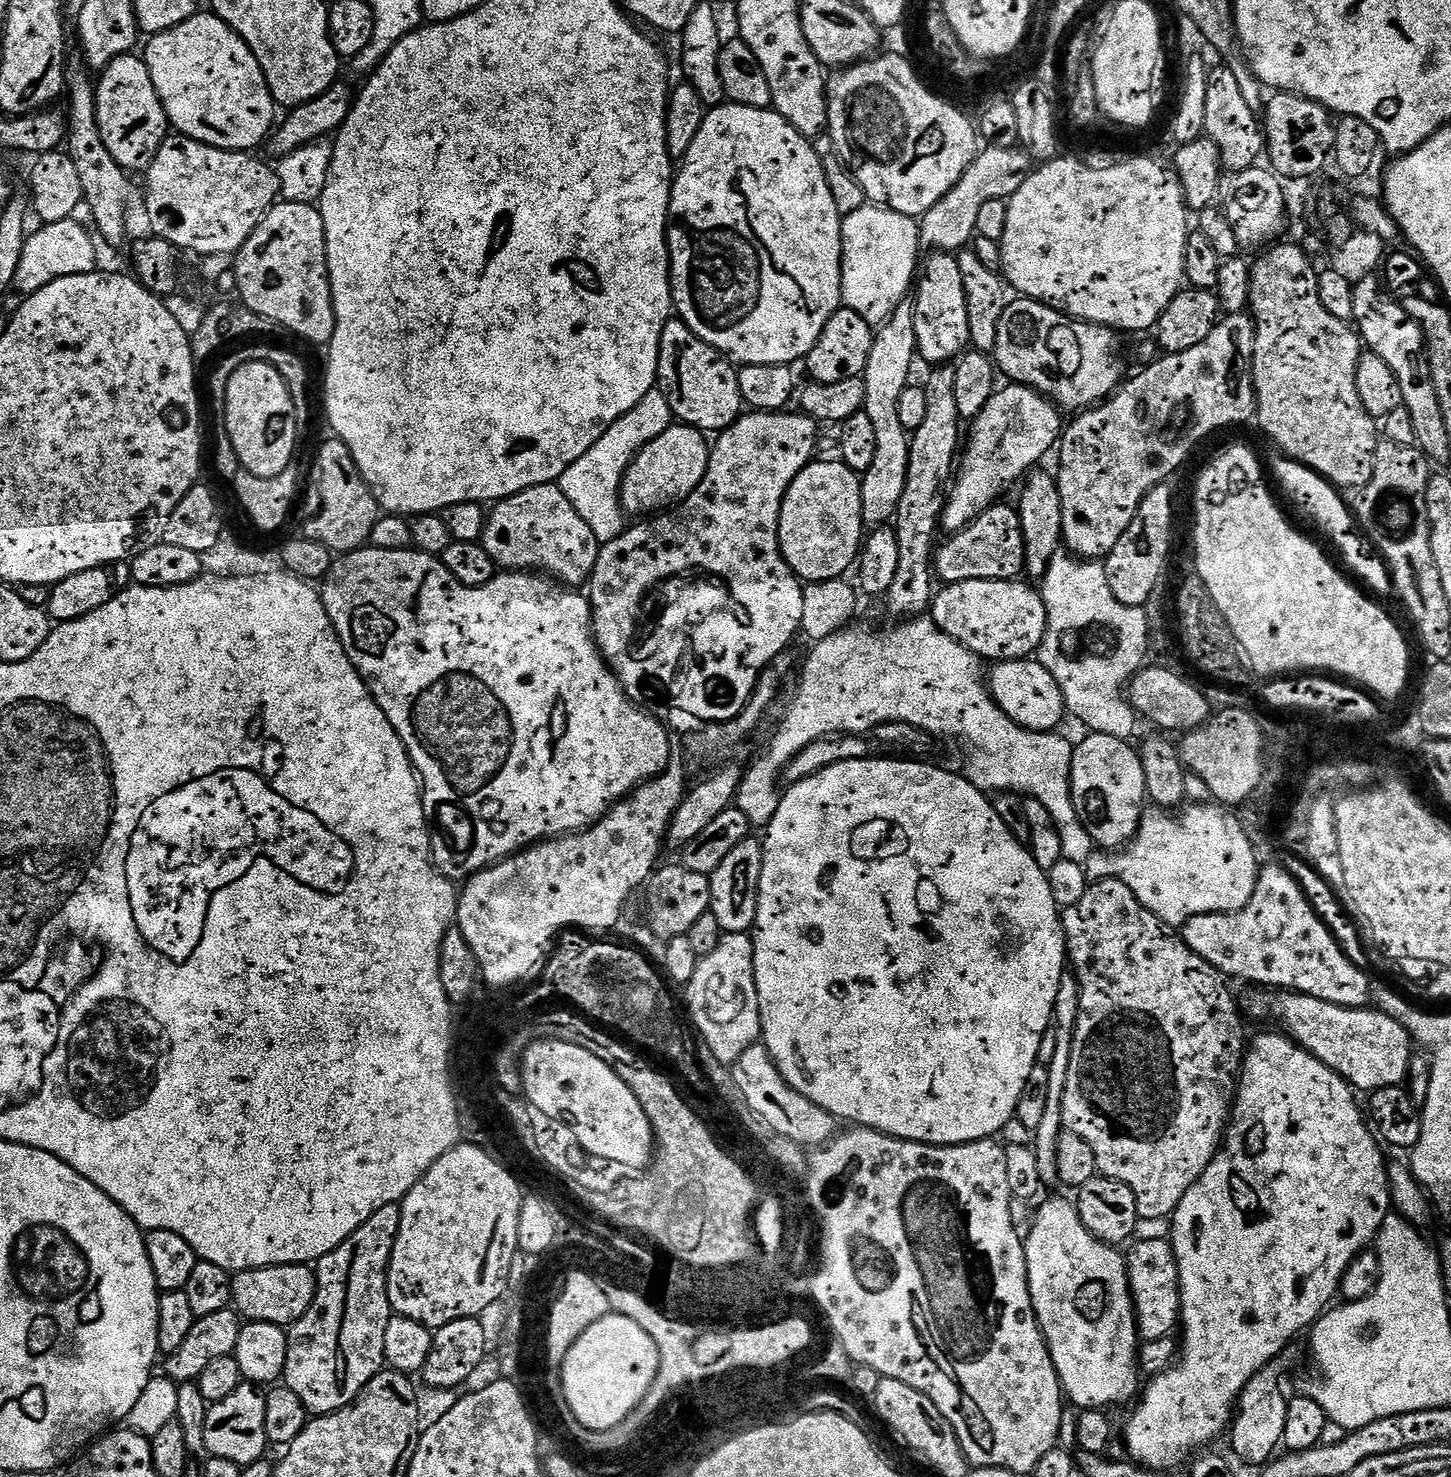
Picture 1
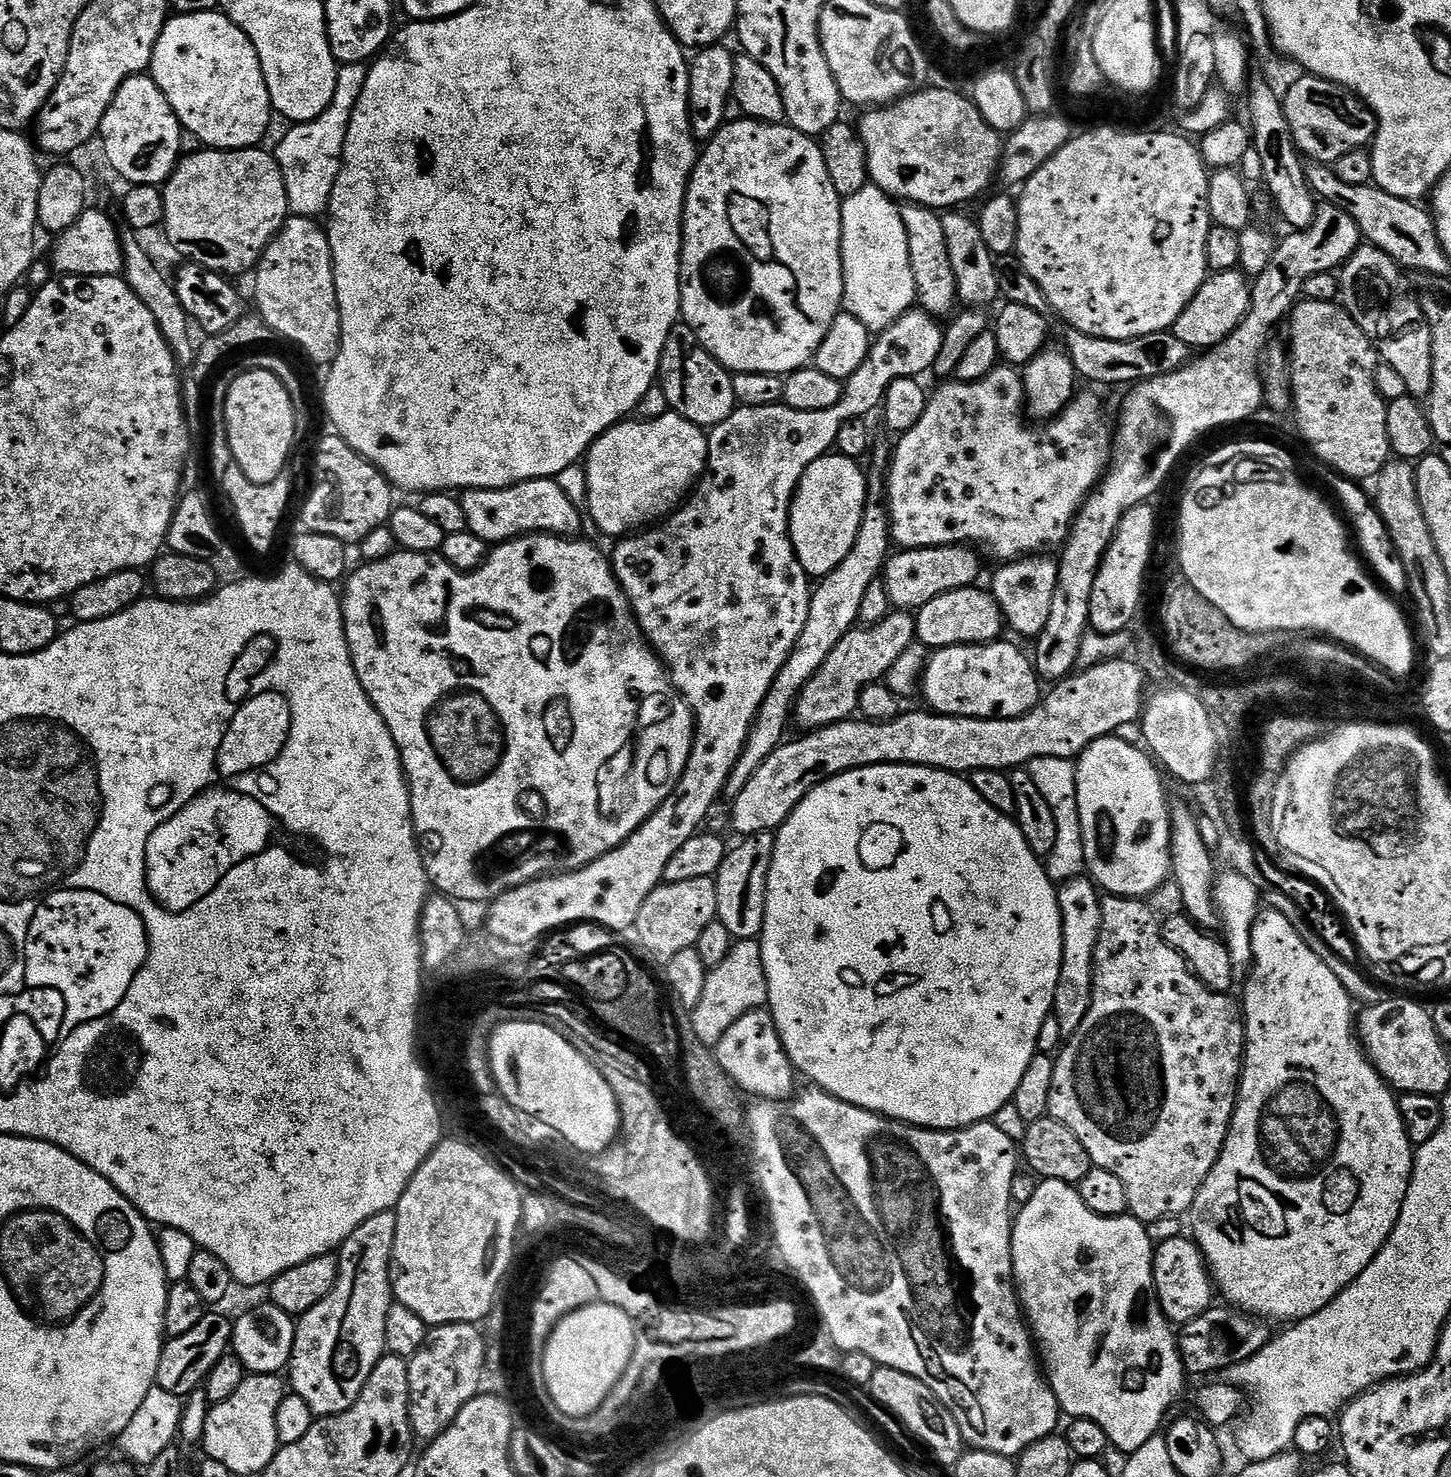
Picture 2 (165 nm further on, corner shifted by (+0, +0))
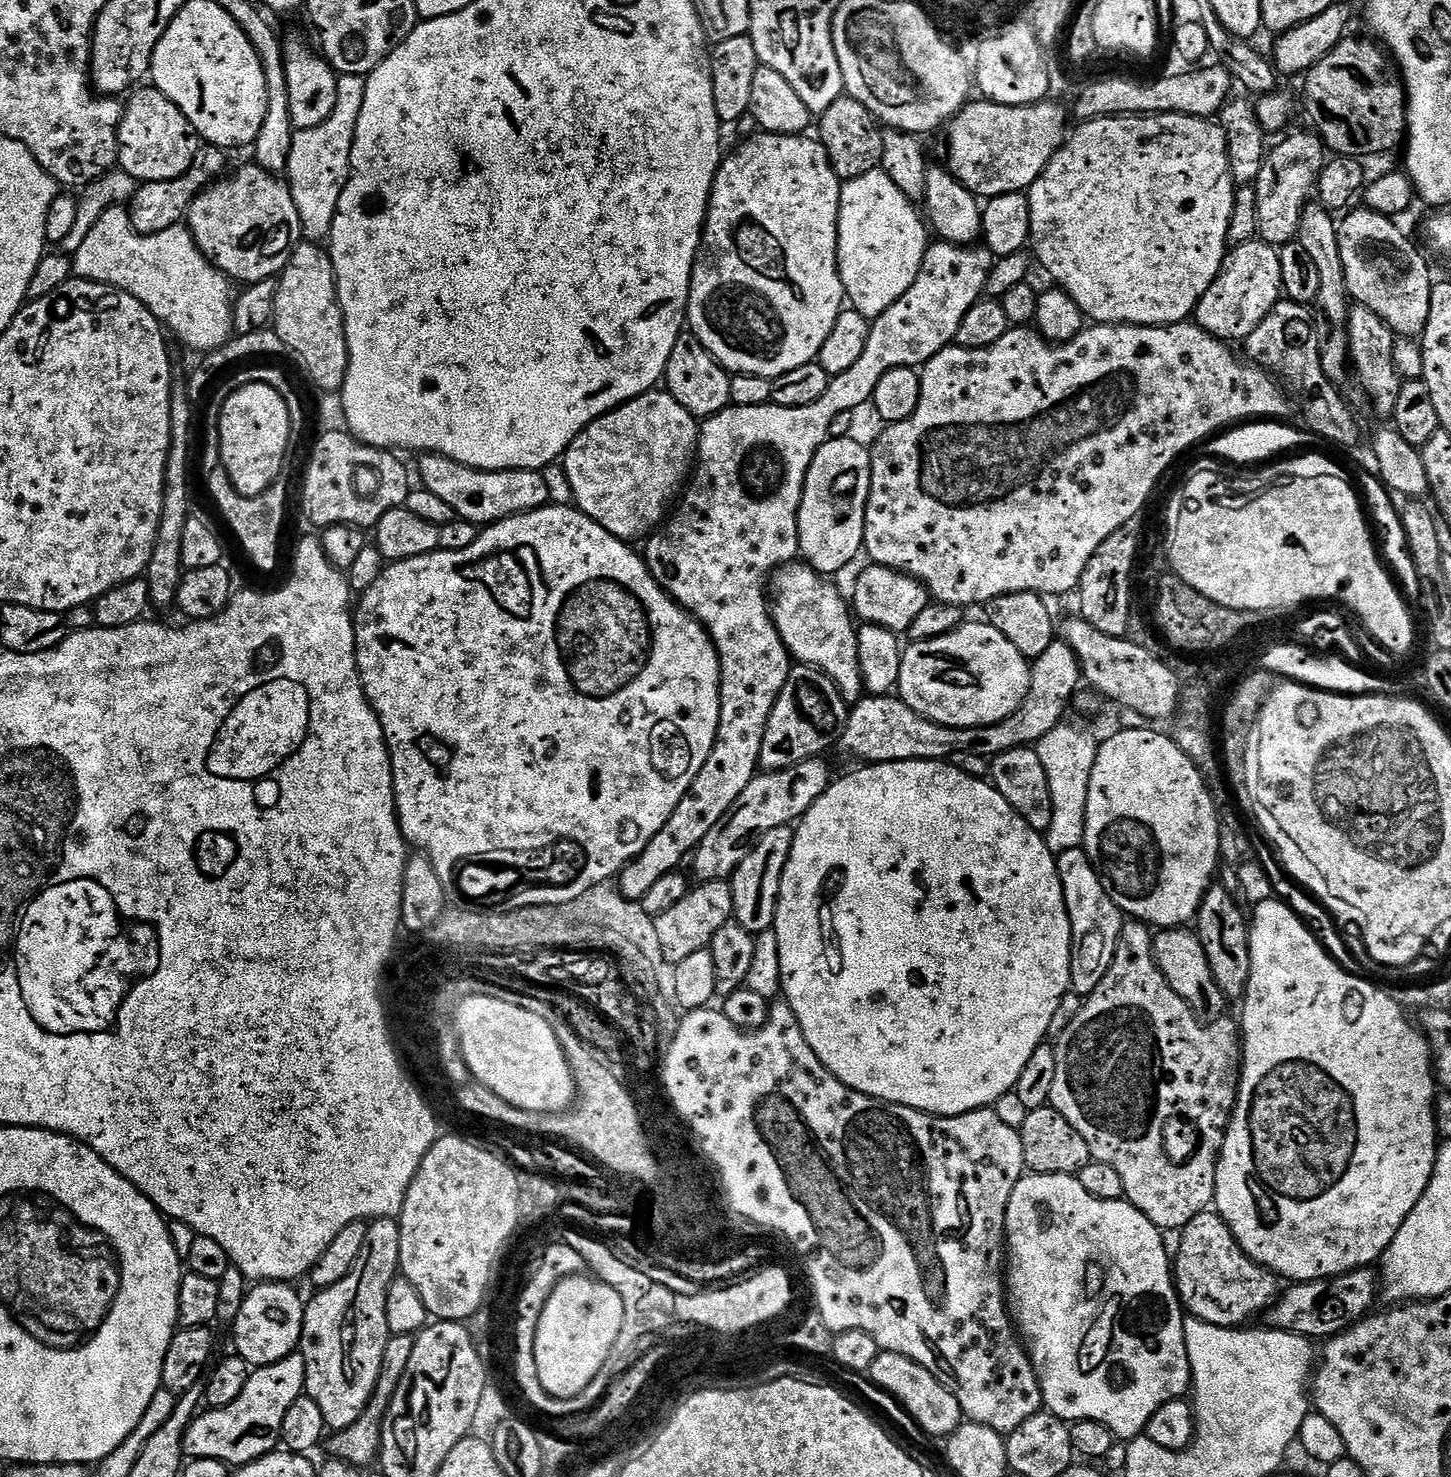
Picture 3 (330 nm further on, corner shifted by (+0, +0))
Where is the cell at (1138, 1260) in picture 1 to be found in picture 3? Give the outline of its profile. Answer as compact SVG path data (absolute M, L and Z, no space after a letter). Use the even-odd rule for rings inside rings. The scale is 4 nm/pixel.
M1215 1210L1198 1214L1182 1229L1182 1246L1174 1257L1174 1283L1189 1317L1235 1329L1267 1312L1282 1291L1276 1273L1246 1255Z

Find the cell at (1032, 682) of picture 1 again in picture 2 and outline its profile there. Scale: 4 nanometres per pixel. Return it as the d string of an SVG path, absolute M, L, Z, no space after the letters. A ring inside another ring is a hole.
M993 642L990 644L959 644L949 648L935 649L927 657L922 673L922 692L929 709L943 716L965 716L966 718L986 718L1005 720L1025 716L1042 699L1042 681L1036 675L1033 661L1028 660L1012 644Z

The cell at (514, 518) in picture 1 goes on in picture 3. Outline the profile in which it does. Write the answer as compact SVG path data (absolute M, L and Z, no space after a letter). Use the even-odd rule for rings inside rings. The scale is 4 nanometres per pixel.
M431 454L421 455L419 460L419 483L426 490L430 490L430 494L443 498L461 520L487 526L511 516L521 516L523 512L533 512L535 508L545 507L549 503L546 478L540 470L483 472L477 468L462 466L445 456Z

